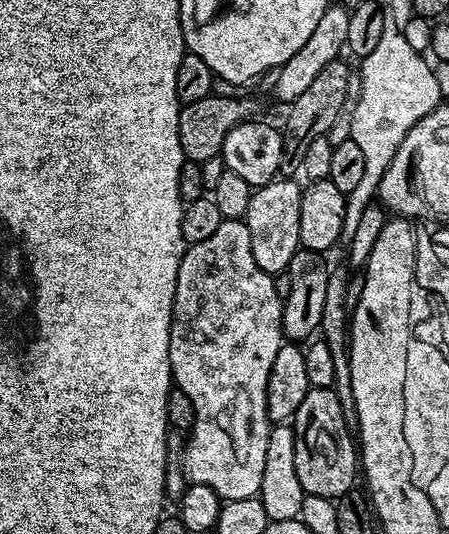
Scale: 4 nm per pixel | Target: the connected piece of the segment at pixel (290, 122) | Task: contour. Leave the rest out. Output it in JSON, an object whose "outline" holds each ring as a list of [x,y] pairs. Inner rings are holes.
{"outline":[[[337,58],[328,65],[324,65],[324,69],[316,73],[312,85],[308,85],[308,89],[304,89],[304,93],[300,93],[300,97],[296,97],[293,103],[289,104],[287,111],[290,112],[286,115],[286,127],[284,126],[282,131],[281,174],[283,176],[293,176],[295,174],[293,171],[297,172],[301,168],[308,145],[316,137],[331,134],[334,122],[342,115],[342,106],[345,105],[346,98],[348,98],[347,103],[351,98],[350,67],[342,62],[341,58]]]}

